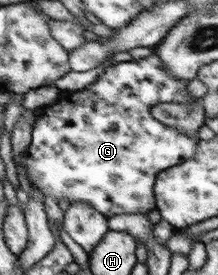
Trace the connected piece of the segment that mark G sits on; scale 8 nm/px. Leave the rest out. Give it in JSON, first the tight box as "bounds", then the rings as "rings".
{"bounds":[17,54,199,219],"rings":[[[155,54],[131,62],[107,67],[95,82],[84,90],[63,94],[53,107],[46,106],[37,113],[32,128],[32,143],[19,159],[17,169],[26,170],[25,179],[37,185],[45,195],[68,198],[70,204],[85,201],[108,219],[118,214],[149,213],[156,208],[156,178],[164,170],[191,158],[198,147],[197,136],[189,136],[176,128],[165,126],[150,113],[157,103],[192,103],[199,101],[187,93],[187,80],[173,78]]]}

